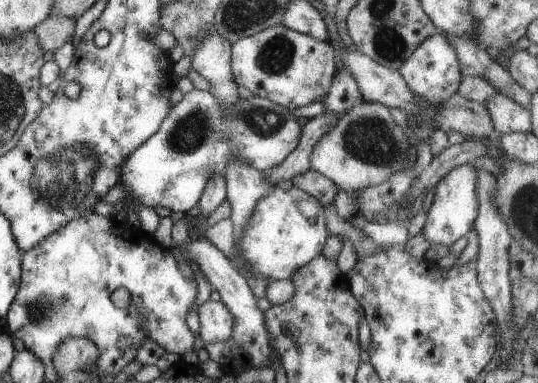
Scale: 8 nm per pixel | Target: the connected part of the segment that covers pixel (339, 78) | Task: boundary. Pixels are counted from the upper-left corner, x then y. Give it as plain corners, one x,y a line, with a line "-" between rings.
343,66
333,76
330,92
322,99
325,104
323,113
332,111
337,116
343,116
361,98
362,93
355,76

